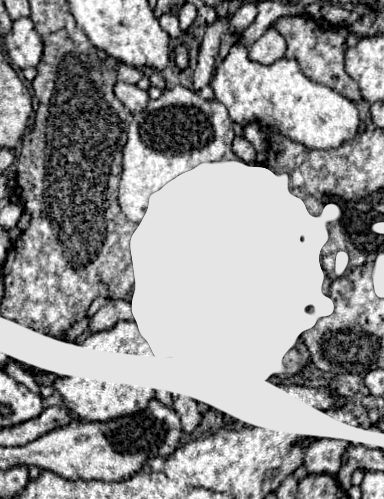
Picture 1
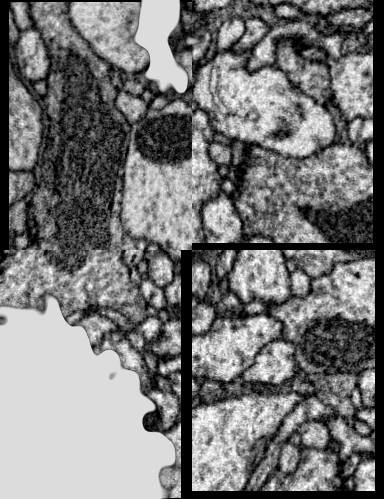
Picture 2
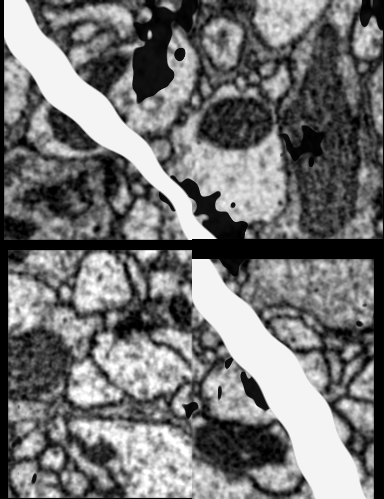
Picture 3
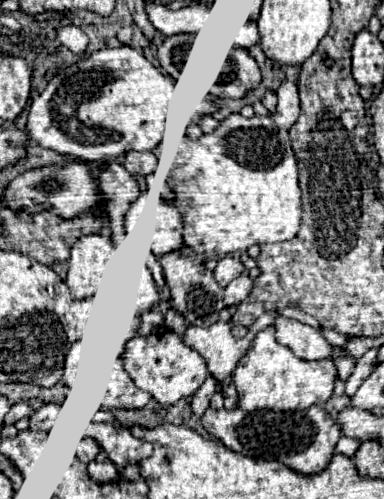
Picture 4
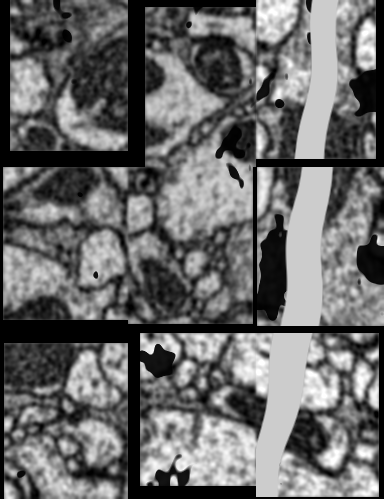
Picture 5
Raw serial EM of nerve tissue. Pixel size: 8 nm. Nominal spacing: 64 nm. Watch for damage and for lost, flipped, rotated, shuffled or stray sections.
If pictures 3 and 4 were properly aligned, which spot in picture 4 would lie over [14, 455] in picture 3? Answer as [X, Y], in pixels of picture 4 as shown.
[18, 435]

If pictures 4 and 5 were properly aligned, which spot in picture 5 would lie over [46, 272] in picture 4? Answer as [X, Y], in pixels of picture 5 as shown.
[55, 268]

